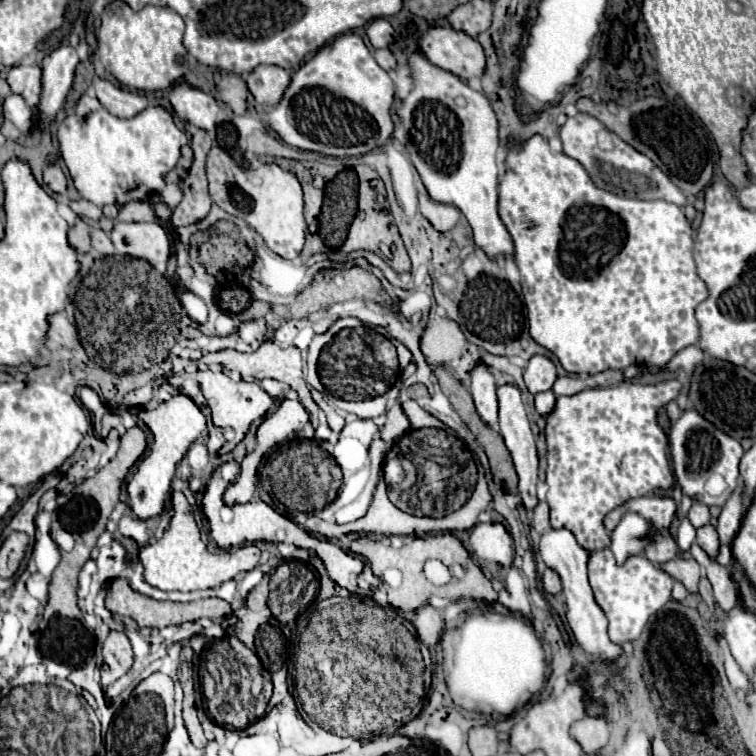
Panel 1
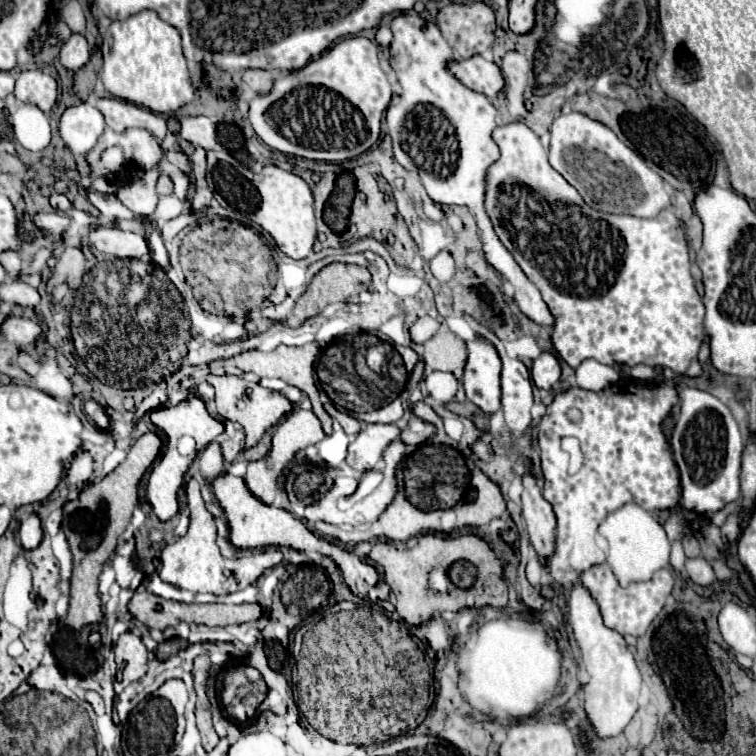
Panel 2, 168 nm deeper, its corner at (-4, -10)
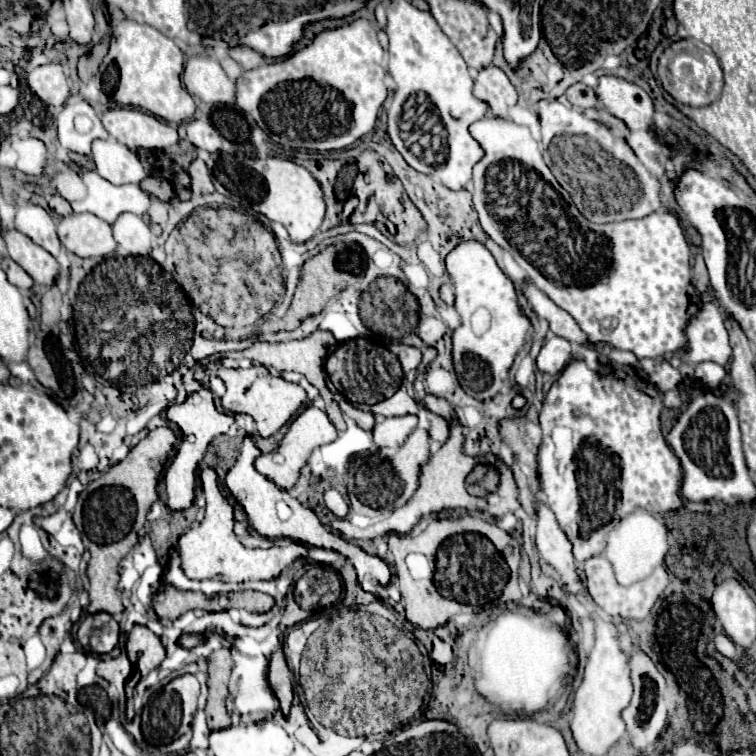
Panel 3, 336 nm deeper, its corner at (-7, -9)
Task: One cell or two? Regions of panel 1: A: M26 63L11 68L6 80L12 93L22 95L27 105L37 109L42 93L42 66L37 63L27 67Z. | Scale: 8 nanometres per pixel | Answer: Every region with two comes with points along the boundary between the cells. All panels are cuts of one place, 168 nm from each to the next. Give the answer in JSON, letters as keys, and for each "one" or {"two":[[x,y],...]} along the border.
{"A":"one"}

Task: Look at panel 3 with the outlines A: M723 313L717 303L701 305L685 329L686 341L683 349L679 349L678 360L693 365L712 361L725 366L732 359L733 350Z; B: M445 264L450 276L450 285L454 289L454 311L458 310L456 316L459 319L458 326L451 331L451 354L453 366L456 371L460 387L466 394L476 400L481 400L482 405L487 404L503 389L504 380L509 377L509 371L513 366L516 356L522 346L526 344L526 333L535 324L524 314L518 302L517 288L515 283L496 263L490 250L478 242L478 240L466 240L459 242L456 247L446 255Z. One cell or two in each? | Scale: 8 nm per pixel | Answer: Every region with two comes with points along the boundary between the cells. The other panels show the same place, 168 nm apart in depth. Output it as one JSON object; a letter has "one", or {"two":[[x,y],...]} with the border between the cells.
{"A":"one","B":"one"}

